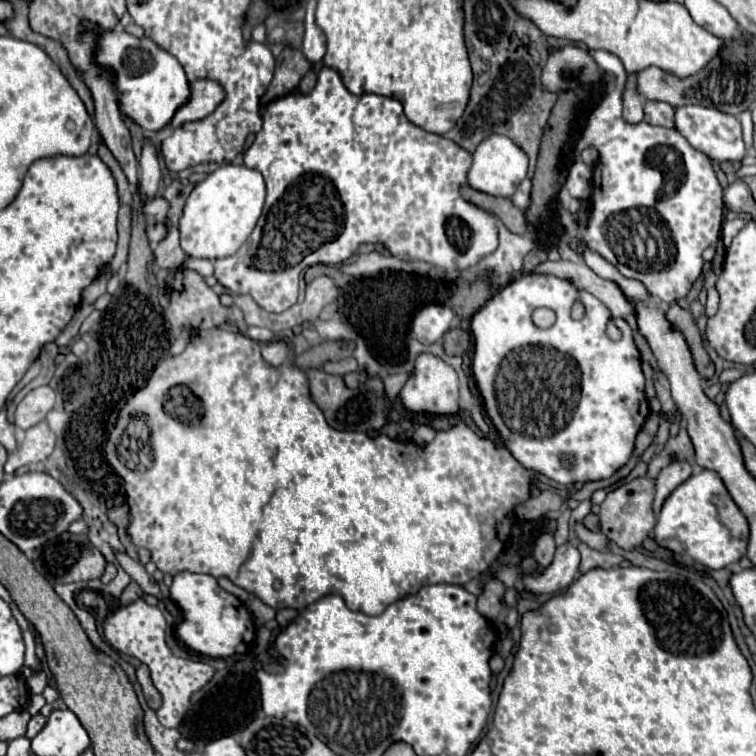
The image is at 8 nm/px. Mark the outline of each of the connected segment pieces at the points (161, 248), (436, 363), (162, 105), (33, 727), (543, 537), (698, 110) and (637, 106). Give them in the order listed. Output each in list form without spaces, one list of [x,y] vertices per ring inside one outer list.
[[[170,225],[170,235],[154,245],[154,257],[156,265],[160,269],[176,269],[180,267],[188,255],[180,249],[180,239],[178,239],[178,229]]]
[[[422,353],[416,359],[414,375],[402,387],[400,397],[402,397],[402,403],[408,411],[426,411],[426,413],[440,413],[440,415],[456,413],[458,411],[458,377],[456,377],[456,371],[450,365],[446,365],[442,359],[428,355],[428,353]]]
[[[122,29],[104,31],[98,39],[98,63],[102,67],[110,67],[116,75],[120,107],[122,111],[134,119],[142,129],[146,131],[162,131],[170,125],[176,111],[186,105],[192,97],[190,83],[186,77],[184,67],[178,63],[174,55],[160,49],[152,39],[148,37],[134,37]]]
[[[34,715],[34,717],[30,719],[30,723],[28,723],[28,731],[26,731],[26,735],[24,735],[24,737],[34,739],[34,737],[36,737],[36,733],[44,727],[44,723],[46,723],[46,717],[42,717],[42,715]]]
[[[542,531],[540,535],[534,537],[534,543],[532,543],[532,555],[534,555],[534,559],[538,561],[538,565],[540,565],[542,569],[546,569],[546,567],[552,563],[554,553],[556,553],[556,543],[554,543],[552,533]]]
[[[686,105],[676,109],[676,129],[688,139],[688,143],[706,153],[710,159],[722,161],[742,161],[746,155],[746,145],[742,139],[742,127],[738,117],[730,113],[722,113],[718,109],[708,109],[702,105]]]
[[[636,75],[634,79],[628,79],[624,89],[624,119],[630,125],[638,125],[644,121],[644,103],[636,95]]]

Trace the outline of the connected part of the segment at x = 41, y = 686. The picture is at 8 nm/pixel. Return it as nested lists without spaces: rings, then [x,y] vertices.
[[[38,671],[28,679],[28,689],[32,693],[42,693],[46,689],[46,685],[48,685],[48,677],[46,677],[44,671]]]

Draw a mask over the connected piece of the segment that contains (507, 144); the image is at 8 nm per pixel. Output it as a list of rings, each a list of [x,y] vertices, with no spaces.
[[[492,133],[474,151],[474,163],[468,171],[468,185],[498,197],[510,197],[528,173],[528,155],[506,135]]]

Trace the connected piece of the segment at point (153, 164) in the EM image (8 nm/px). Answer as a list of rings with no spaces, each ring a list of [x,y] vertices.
[[[144,141],[142,155],[140,155],[140,185],[146,195],[158,195],[158,181],[160,181],[160,163],[158,153],[152,141]]]

